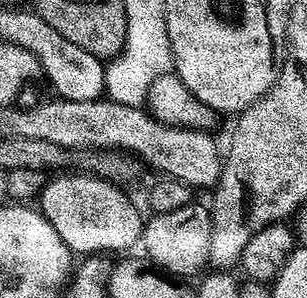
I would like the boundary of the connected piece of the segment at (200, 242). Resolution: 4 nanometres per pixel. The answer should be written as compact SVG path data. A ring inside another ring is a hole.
M192 202L181 206L181 210L173 210L172 212L160 212L152 215L150 219L144 223L143 238L141 248L144 248L146 259L150 261L156 269L162 270L164 273L170 274L175 278L187 278L183 276L198 277L200 273L208 267L209 264L209 238L211 237L211 209L206 203L198 204Z

